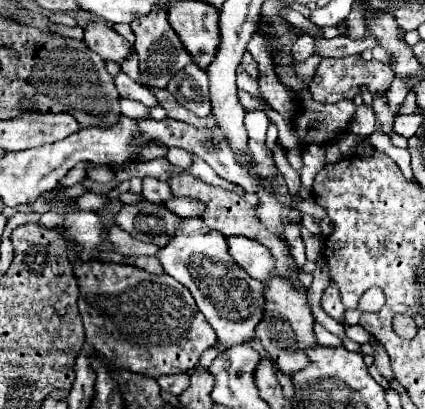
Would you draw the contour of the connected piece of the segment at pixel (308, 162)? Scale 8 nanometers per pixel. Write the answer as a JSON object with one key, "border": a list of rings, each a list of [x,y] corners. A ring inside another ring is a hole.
{"border":[[[312,143],[306,147],[304,155],[302,155],[302,171],[300,171],[300,179],[304,187],[312,187],[316,173],[326,165],[326,151],[324,145]]]}

